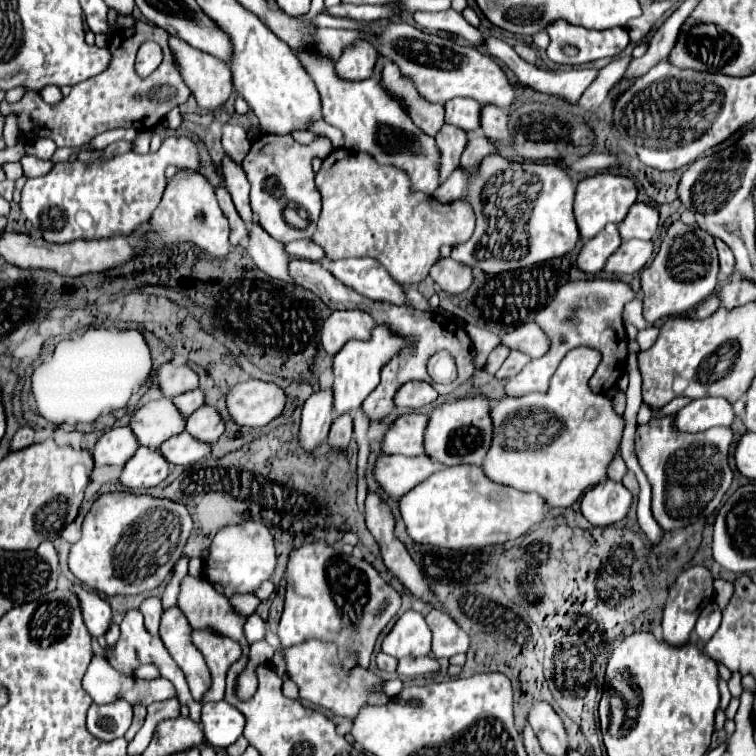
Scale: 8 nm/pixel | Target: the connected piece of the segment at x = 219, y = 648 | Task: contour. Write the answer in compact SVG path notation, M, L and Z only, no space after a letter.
M193 630L191 636L193 636L193 644L197 644L197 650L205 656L205 662L207 662L207 666L211 670L211 678L213 678L209 692L205 692L205 696L201 698L201 704L223 700L225 674L227 674L229 666L241 656L241 646L211 630L209 632Z

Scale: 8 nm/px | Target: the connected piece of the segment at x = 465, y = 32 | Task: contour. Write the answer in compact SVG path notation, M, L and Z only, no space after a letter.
M453 8L449 10L443 10L443 12L421 12L417 10L413 14L417 26L425 28L425 30L445 30L445 32L451 32L451 34L457 34L465 40L469 40L473 46L481 46L481 40L483 40L483 34L473 28L459 12L455 12Z

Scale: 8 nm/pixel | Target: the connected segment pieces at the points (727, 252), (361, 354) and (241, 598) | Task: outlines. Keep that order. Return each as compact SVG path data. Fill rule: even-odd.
M715 238L715 246L717 246L717 252L719 252L721 274L723 274L723 276L731 276L733 266L735 266L735 256L733 256L731 248L729 248L729 246L727 246L723 240L717 240L717 238Z
M377 324L373 328L369 340L349 340L337 352L337 356L333 356L335 414L345 414L345 412L357 410L363 404L363 400L377 388L379 376L381 376L381 368L393 356L397 356L401 350L411 348L411 346L413 346L413 340L411 338L405 338L399 332L393 332L389 326L383 326L383 324Z
M235 594L233 598L229 598L229 604L231 604L231 608L233 608L237 614L249 616L251 612L257 610L259 598L253 596L253 594Z

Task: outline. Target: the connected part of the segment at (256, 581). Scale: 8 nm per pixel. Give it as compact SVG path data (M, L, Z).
M245 522L245 524L233 524L217 532L211 548L209 558L205 564L203 578L219 592L233 596L235 592L253 592L261 582L269 580L277 564L275 554L275 542L271 532L261 522Z

